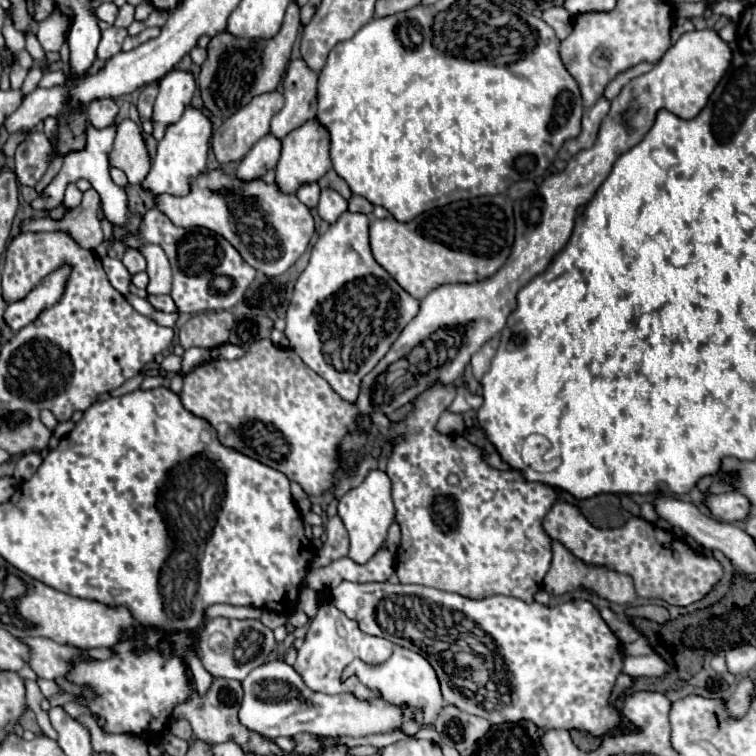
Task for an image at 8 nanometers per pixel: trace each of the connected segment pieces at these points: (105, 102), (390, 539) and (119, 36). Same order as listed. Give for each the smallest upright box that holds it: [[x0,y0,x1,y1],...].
[[88,98,118,128],[385,521,401,554],[98,26,128,60]]

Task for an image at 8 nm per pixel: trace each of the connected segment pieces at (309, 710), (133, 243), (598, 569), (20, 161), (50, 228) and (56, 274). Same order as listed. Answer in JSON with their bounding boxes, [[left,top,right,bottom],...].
[[238,660,424,738],[122,208,256,314],[544,540,636,604],[14,130,52,186],[22,188,102,250],[4,264,72,332]]

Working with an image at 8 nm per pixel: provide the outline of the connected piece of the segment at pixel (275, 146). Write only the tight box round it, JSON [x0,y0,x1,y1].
[236,134,282,178]

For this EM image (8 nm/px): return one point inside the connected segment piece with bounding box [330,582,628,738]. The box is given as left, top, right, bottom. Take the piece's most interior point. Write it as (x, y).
(562, 661)

